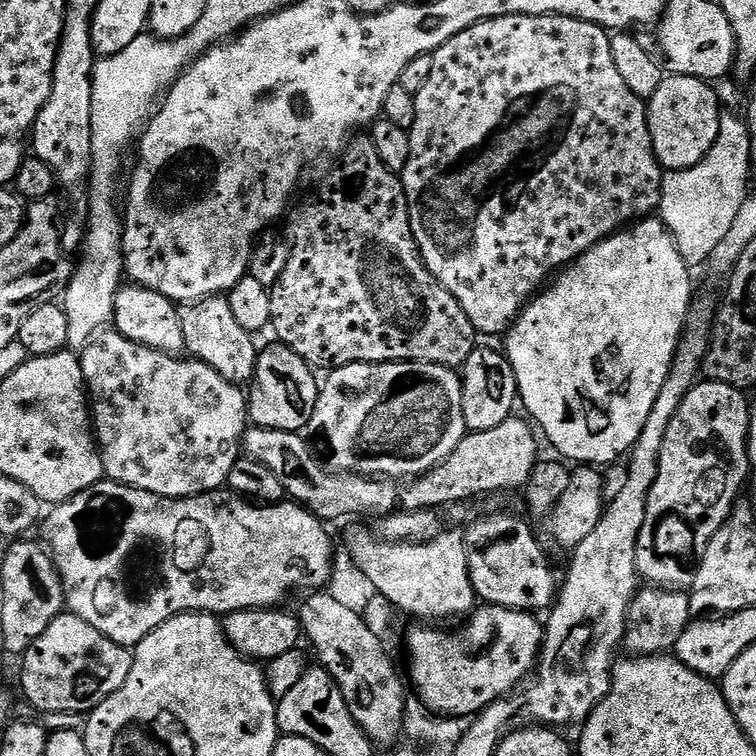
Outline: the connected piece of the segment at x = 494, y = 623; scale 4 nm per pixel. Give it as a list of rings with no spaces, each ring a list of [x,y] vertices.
[[[485,603],[471,613],[470,619],[467,621],[469,624],[461,632],[443,632],[440,629],[443,627],[440,626],[416,626],[420,628],[410,629],[404,644],[408,647],[408,676],[412,679],[412,684],[416,687],[417,694],[420,695],[419,703],[432,714],[439,714],[449,718],[465,718],[464,716],[472,718],[490,707],[495,700],[503,700],[505,696],[517,691],[533,675],[540,658],[540,646],[544,643],[544,624],[541,621],[536,621],[534,617],[535,615],[532,612],[523,612],[517,608],[503,608],[497,604]]]

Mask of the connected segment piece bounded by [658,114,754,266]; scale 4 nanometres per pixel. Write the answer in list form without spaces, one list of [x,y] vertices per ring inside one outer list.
[[[721,115],[718,126],[718,138],[714,146],[694,166],[680,172],[664,172],[664,181],[660,191],[658,219],[668,228],[678,254],[688,265],[707,265],[710,254],[714,254],[718,242],[726,238],[742,202],[746,202],[750,191],[748,175],[752,172],[754,157],[750,154],[750,130],[743,119],[736,116]]]

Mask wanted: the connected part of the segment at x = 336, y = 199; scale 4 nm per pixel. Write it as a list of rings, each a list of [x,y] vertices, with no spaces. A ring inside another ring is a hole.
[[[368,134],[357,135],[345,147],[338,163],[340,165],[325,178],[320,193],[313,200],[308,200],[305,204],[300,205],[297,203],[287,213],[288,261],[286,270],[282,270],[282,278],[278,278],[278,282],[270,290],[272,293],[270,328],[271,331],[276,331],[275,339],[290,350],[294,350],[294,354],[301,356],[314,370],[321,370],[320,368],[331,370],[351,364],[399,364],[401,360],[417,360],[427,364],[441,364],[453,370],[459,369],[466,362],[466,358],[470,358],[472,349],[477,347],[478,333],[476,327],[470,322],[470,318],[466,318],[466,310],[462,310],[462,306],[458,306],[458,298],[454,298],[454,294],[450,294],[450,290],[446,290],[446,286],[442,286],[442,282],[438,282],[434,278],[434,274],[430,274],[430,270],[424,265],[424,259],[420,256],[420,248],[416,245],[416,239],[410,226],[408,199],[404,193],[403,179],[388,169],[385,162],[382,162],[372,137]]]

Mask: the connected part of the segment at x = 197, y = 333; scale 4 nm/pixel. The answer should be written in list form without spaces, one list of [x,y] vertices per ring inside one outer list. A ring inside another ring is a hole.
[[[223,295],[207,296],[204,300],[181,307],[180,317],[182,334],[186,338],[186,352],[191,359],[206,362],[206,366],[218,370],[218,374],[222,374],[222,378],[231,384],[242,386],[251,381],[258,344],[252,341],[255,340],[253,333],[238,326],[227,298]]]

